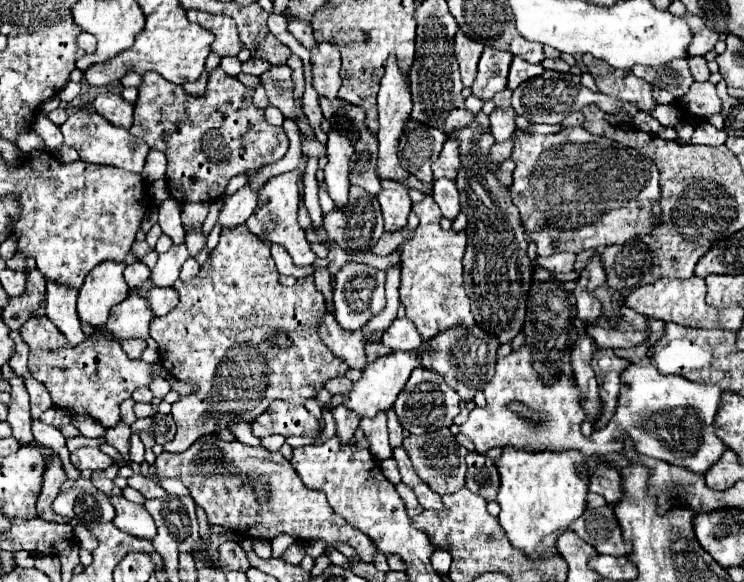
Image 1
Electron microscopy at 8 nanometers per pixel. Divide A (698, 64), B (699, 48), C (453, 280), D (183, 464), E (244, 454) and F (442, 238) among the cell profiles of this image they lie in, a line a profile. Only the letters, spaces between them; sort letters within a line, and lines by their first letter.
A
B
C F
D E

